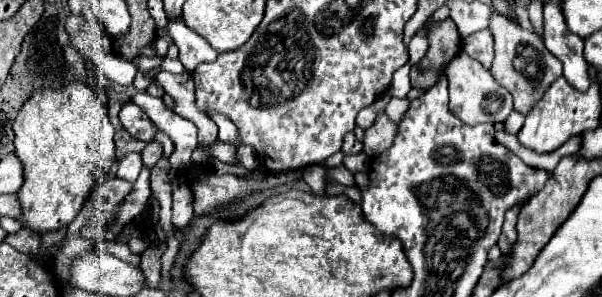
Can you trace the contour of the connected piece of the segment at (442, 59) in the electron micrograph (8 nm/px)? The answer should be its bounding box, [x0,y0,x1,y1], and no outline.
[409,18,461,90]

